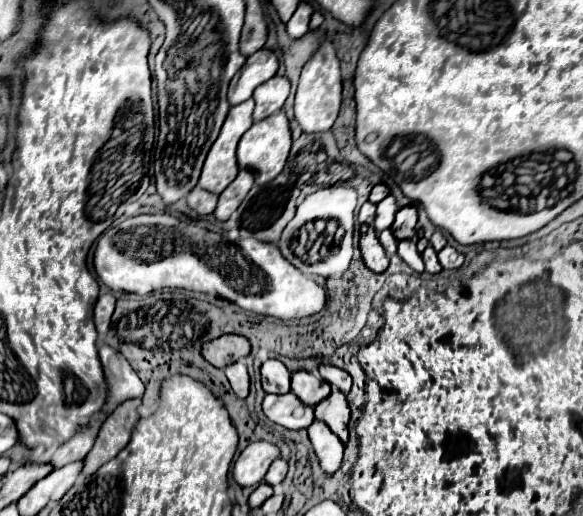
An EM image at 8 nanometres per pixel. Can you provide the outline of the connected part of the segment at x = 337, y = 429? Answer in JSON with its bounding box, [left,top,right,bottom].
[315,392,349,446]

